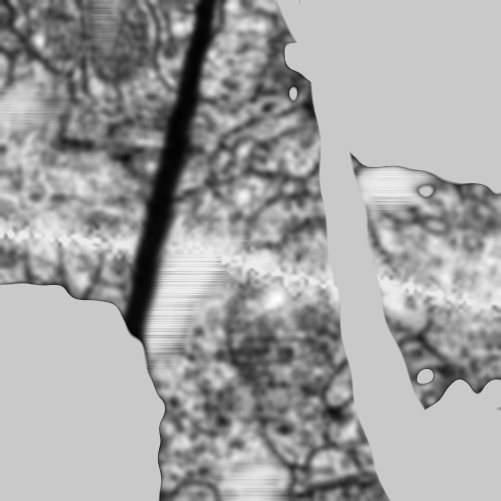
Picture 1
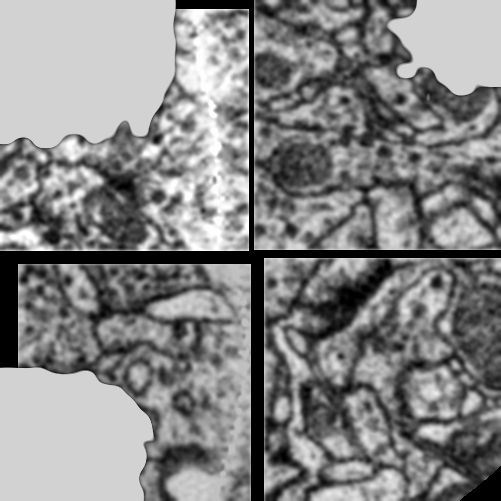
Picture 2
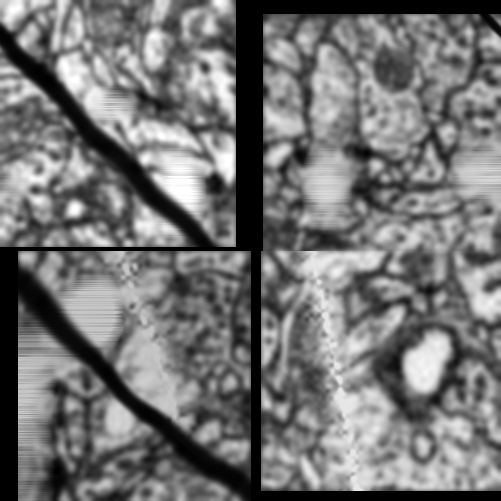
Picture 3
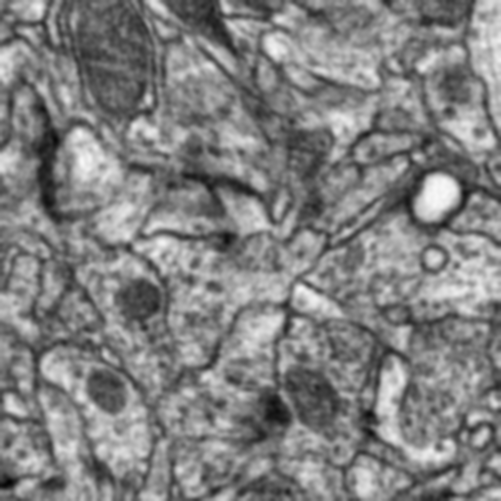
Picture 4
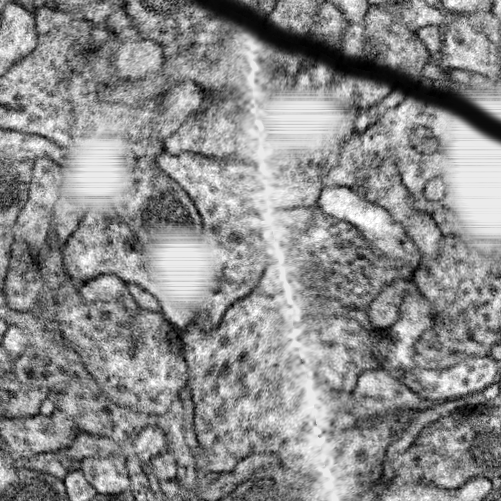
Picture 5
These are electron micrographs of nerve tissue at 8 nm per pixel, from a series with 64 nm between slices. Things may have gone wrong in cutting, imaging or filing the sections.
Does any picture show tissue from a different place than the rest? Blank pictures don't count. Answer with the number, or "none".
none

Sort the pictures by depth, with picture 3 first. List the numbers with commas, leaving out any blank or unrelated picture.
3, 4, 2, 5, 1

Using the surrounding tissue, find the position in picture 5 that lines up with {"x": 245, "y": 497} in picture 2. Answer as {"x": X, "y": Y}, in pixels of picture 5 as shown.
{"x": 428, "y": 66}

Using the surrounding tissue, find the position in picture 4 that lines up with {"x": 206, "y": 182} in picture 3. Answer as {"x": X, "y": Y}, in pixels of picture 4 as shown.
{"x": 213, "y": 239}

